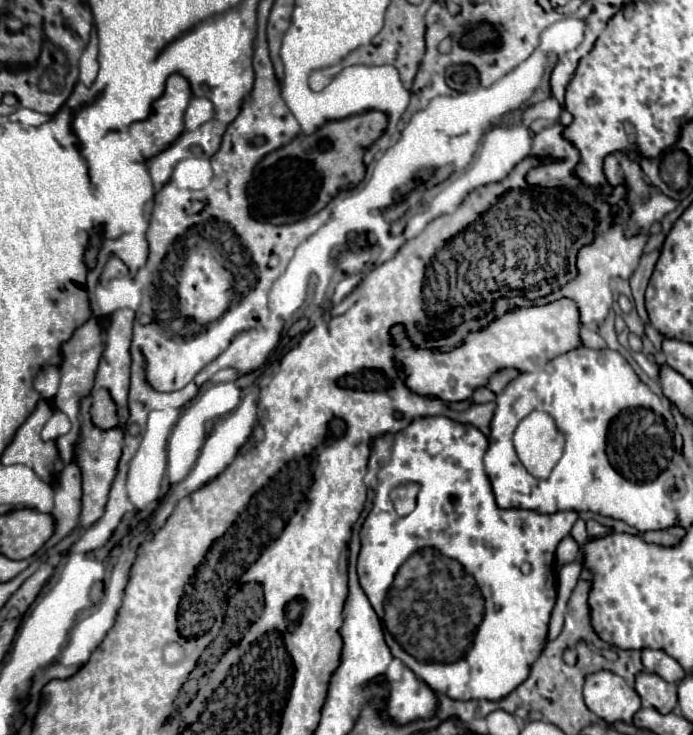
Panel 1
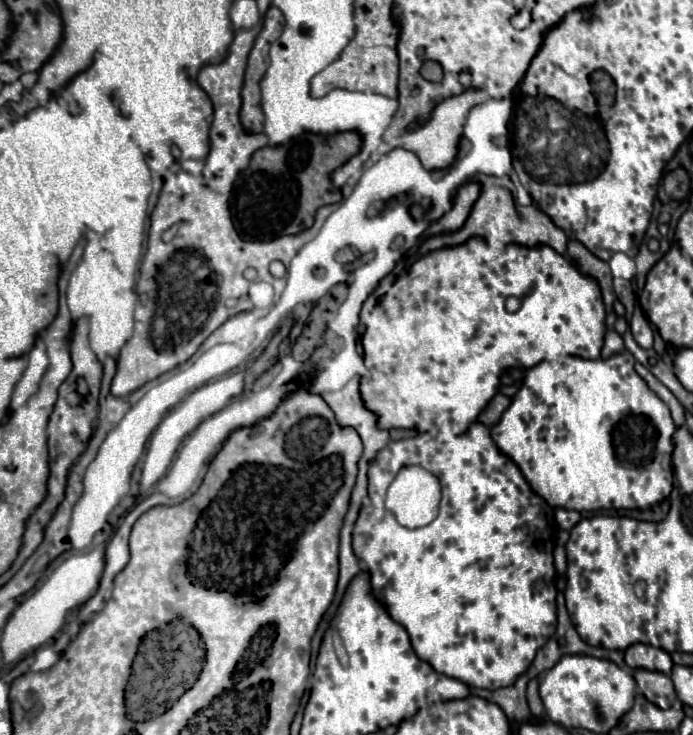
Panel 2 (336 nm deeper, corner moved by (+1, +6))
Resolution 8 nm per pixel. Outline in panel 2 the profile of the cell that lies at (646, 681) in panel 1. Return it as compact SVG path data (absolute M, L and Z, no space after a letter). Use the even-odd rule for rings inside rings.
M636 668L632 672L640 692L646 696L648 702L656 704L658 708L666 710L674 704L676 700L676 692L674 692L674 684L672 680L662 674L662 672L652 672L652 670L644 670L644 668Z

